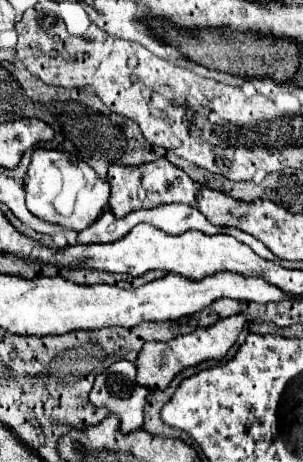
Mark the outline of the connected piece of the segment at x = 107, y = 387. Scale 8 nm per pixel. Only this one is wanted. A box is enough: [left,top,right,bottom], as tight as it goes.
[90,360,150,434]

